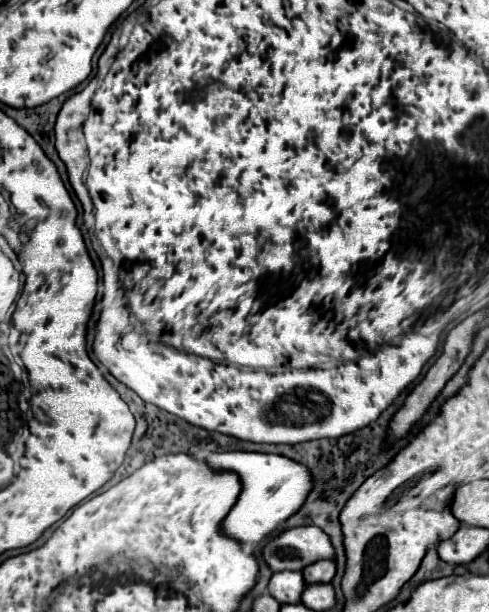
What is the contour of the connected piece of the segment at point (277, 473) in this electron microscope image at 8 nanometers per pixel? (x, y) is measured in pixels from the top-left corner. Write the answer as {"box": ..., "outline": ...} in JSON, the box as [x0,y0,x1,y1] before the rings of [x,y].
{"box":[204,452,312,544],"outline":[[[220,452],[210,454],[204,462],[216,472],[236,472],[242,484],[240,496],[228,516],[222,520],[220,530],[224,536],[244,544],[244,542],[262,542],[268,538],[278,526],[286,522],[288,516],[300,510],[308,496],[308,488],[312,488],[312,478],[308,476],[308,468],[296,464],[278,454],[258,454],[258,452]]]}

